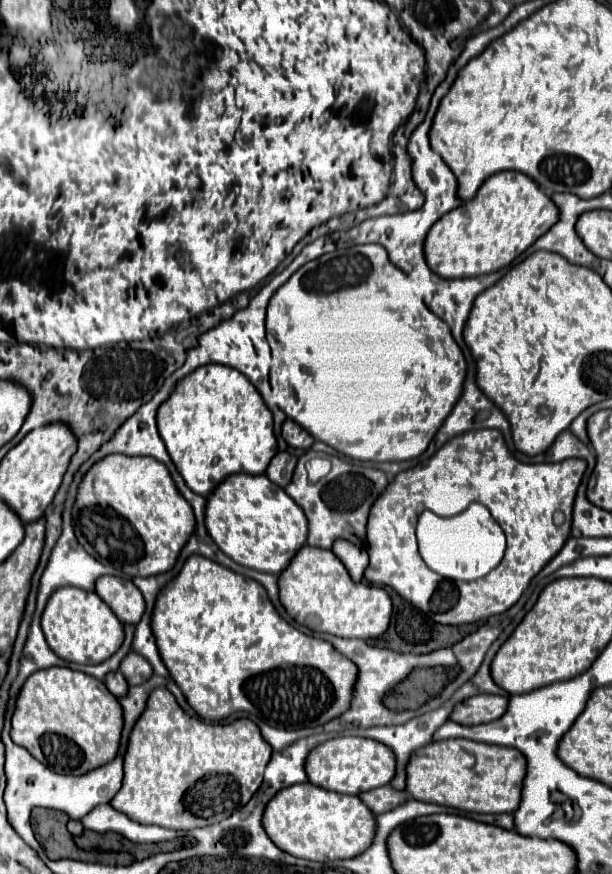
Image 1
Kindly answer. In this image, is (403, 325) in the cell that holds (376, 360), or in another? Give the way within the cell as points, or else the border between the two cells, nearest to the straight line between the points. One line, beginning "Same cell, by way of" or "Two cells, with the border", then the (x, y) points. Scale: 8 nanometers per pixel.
Same cell, by way of (391, 345)

